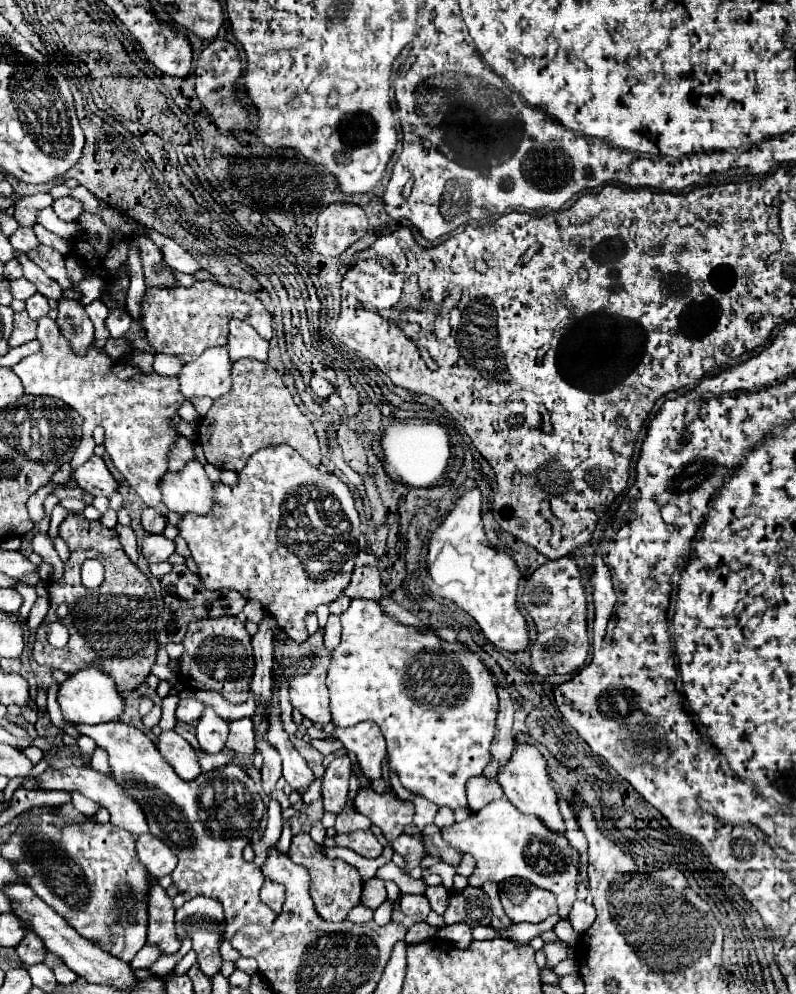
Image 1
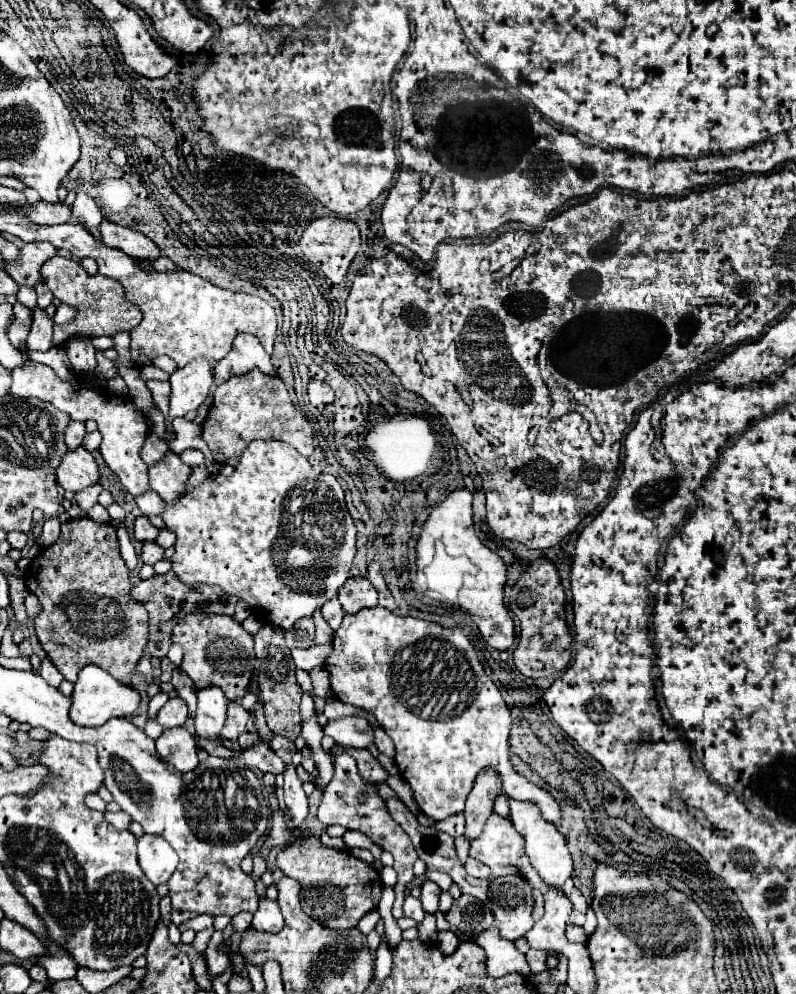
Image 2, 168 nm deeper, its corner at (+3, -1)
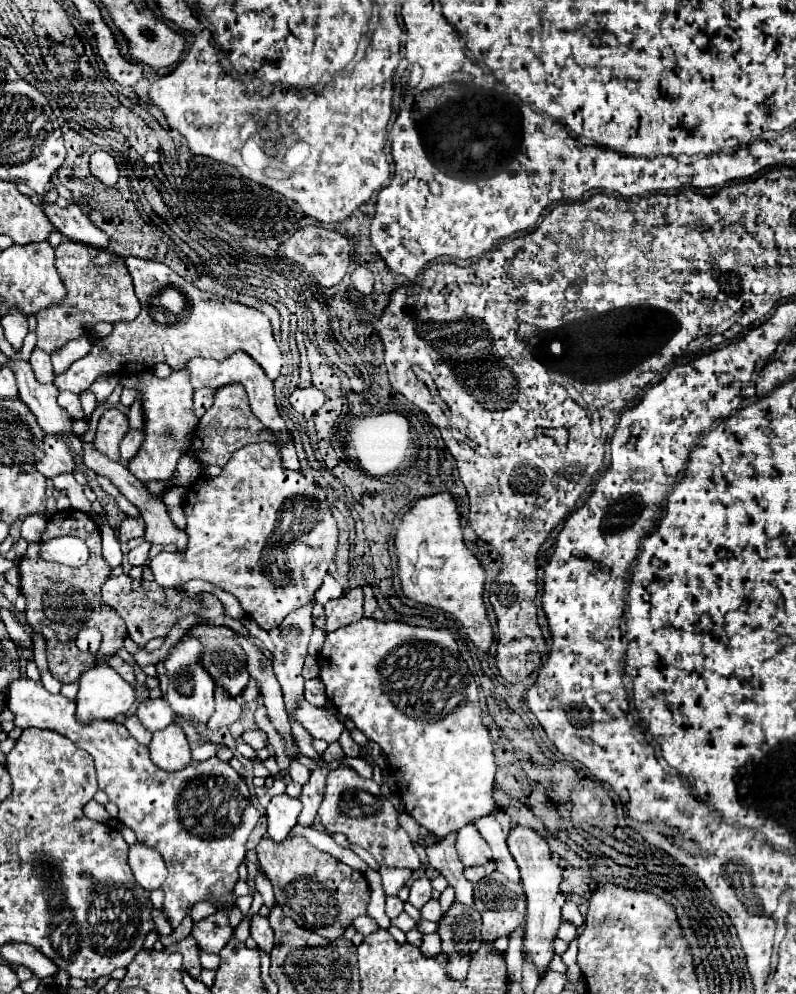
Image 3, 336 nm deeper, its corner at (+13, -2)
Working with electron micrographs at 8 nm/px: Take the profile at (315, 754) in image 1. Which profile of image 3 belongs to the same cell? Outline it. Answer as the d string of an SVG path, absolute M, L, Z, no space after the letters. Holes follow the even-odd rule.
M248 730L242 734L242 740L250 744L254 750L262 750L268 746L268 736L262 730Z

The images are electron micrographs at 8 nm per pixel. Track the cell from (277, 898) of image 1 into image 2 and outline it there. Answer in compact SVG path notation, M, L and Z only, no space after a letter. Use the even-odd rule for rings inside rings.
M268 897L260 899L260 907L254 913L254 921L252 927L258 931L266 931L266 933L278 933L282 927L284 919L280 913L280 907L276 901L270 901Z

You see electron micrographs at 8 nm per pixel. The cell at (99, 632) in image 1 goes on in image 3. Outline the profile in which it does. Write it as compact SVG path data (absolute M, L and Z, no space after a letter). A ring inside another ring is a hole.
M68 508L50 516L46 530L42 534L42 542L48 542L60 536L78 536L88 544L90 560L86 566L70 568L70 566L46 562L40 556L40 544L30 544L24 558L18 564L18 570L20 570L20 592L26 598L26 622L34 632L40 632L42 636L44 636L44 626L54 630L52 640L46 640L48 668L56 680L60 680L62 684L72 684L88 668L100 664L110 656L116 656L118 650L124 648L128 630L124 620L118 616L118 612L114 612L114 608L104 604L100 596L100 588L110 578L112 568L102 558L102 538L100 538L98 524L84 512ZM84 626L96 626L102 632L102 648L96 654L88 654L88 658L74 644L76 634Z

